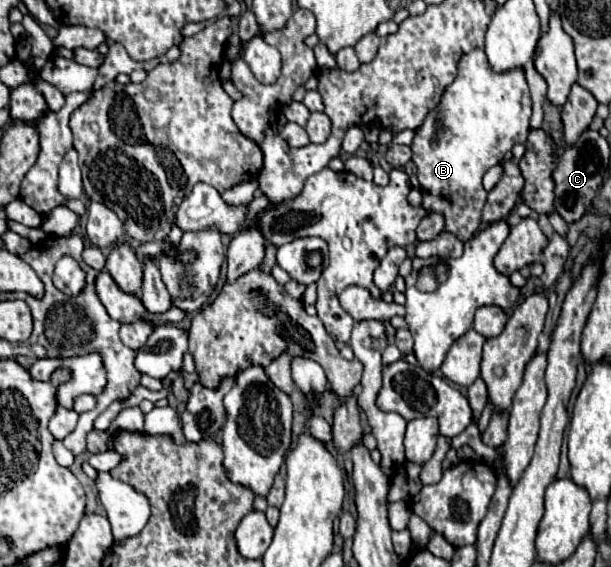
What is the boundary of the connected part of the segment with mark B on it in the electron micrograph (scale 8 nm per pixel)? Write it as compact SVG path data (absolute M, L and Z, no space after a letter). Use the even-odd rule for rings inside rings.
M475 49L463 55L457 69L459 73L455 81L445 89L441 97L441 107L431 111L423 127L415 131L411 149L413 149L413 163L417 165L417 179L427 193L427 197L423 197L423 207L427 211L443 213L445 229L455 233L461 241L467 241L481 225L481 209L487 197L487 191L483 189L483 183L481 183L483 175L493 165L501 163L503 155L509 149L513 149L513 145L527 143L529 119L531 119L531 93L529 93L529 85L527 85L523 69L495 73L489 67L489 61L483 49ZM443 199L449 203L447 211L443 211Z

